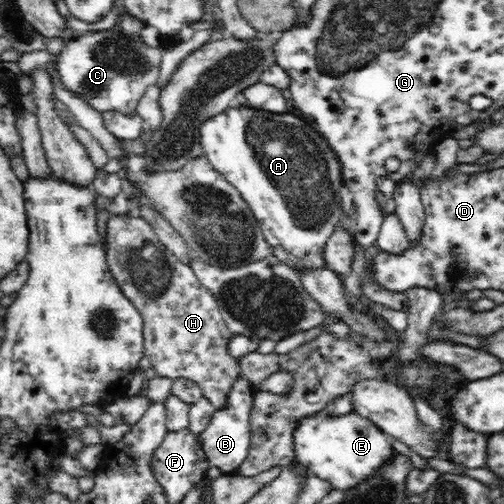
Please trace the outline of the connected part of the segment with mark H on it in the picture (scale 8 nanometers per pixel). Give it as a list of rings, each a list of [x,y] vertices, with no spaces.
[[[112,216],[108,220],[106,254],[107,265],[110,266],[114,281],[143,318],[143,351],[157,376],[167,376],[173,380],[193,380],[216,409],[224,409],[231,397],[232,385],[239,376],[239,360],[228,353],[228,342],[231,342],[233,334],[222,318],[215,294],[198,281],[190,265],[180,262],[178,257],[160,242],[152,225],[142,217]]]

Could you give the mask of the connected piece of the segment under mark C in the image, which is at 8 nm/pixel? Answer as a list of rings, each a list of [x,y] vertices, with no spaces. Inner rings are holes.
[[[100,30],[94,34],[76,36],[66,42],[64,50],[56,56],[55,68],[61,82],[69,92],[81,98],[98,112],[117,111],[122,114],[137,114],[136,106],[143,98],[148,86],[157,84],[164,48],[148,46],[140,40],[126,40],[122,31]],[[142,54],[146,54],[146,72],[136,72]]]

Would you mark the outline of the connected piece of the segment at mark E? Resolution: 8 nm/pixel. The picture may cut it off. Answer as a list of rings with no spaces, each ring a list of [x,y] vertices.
[[[324,412],[300,419],[292,434],[295,461],[306,466],[310,475],[330,482],[340,492],[373,477],[393,457],[392,440],[375,422],[359,412],[329,415]]]

